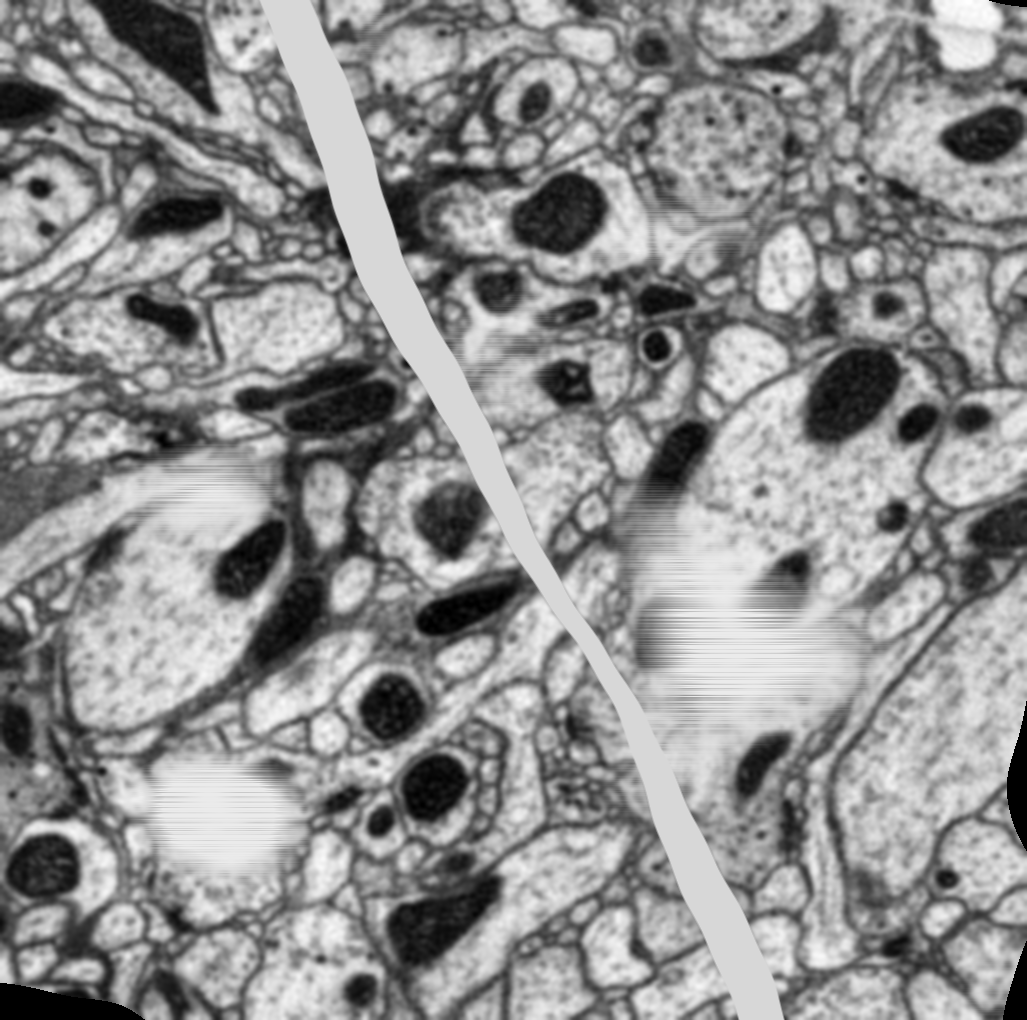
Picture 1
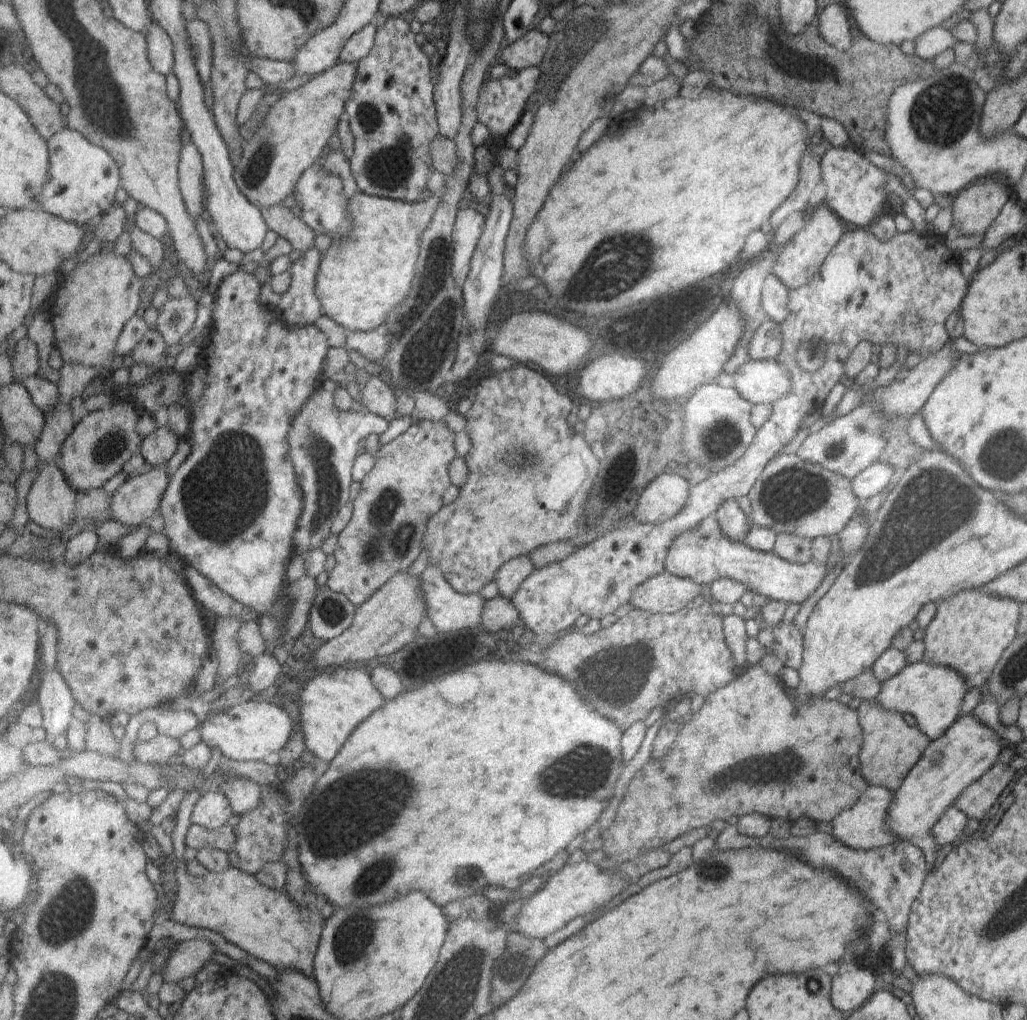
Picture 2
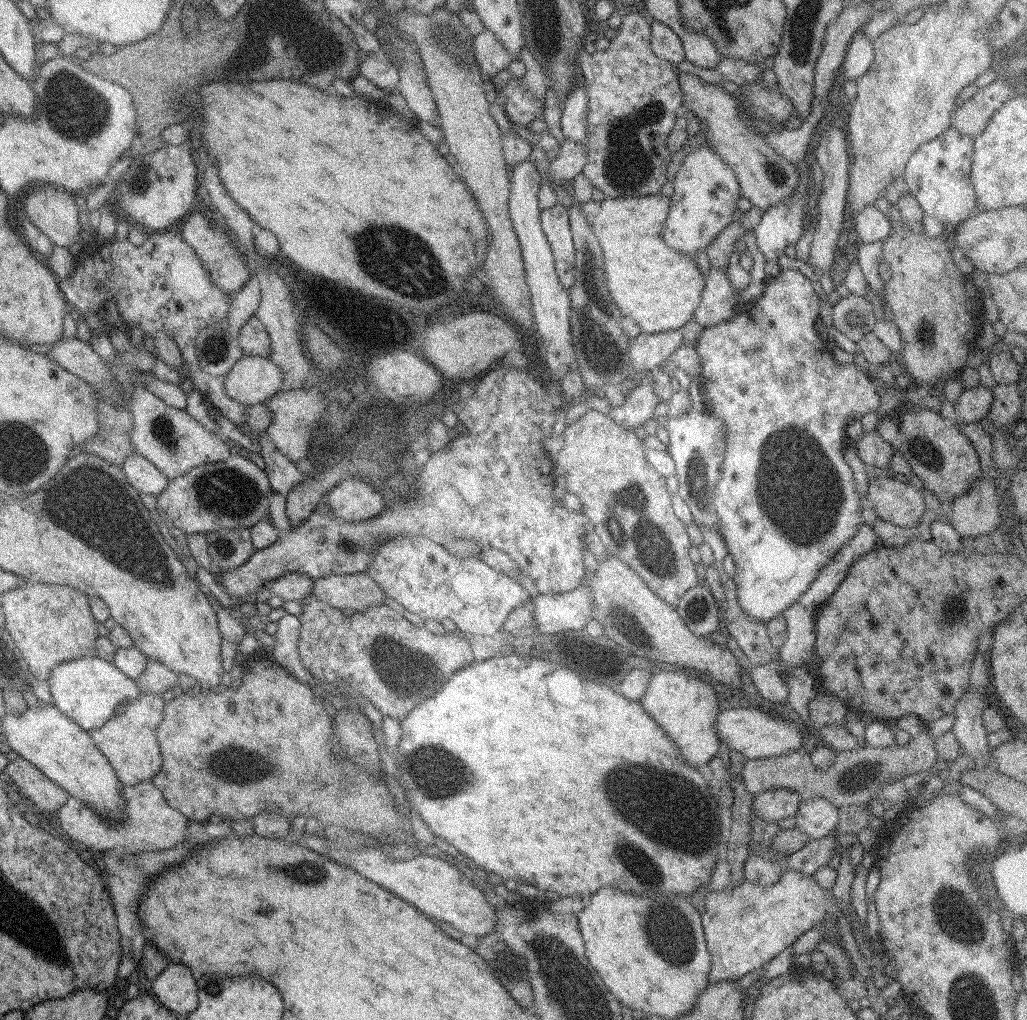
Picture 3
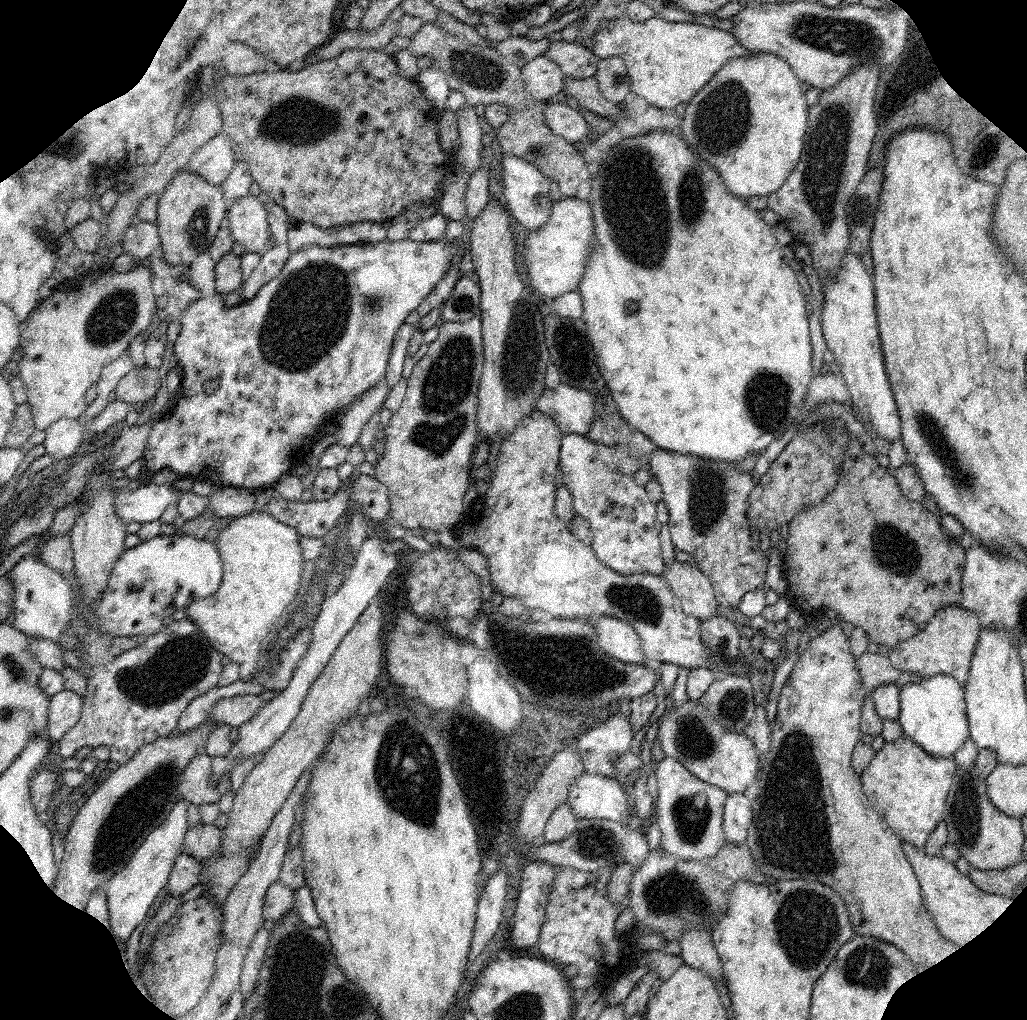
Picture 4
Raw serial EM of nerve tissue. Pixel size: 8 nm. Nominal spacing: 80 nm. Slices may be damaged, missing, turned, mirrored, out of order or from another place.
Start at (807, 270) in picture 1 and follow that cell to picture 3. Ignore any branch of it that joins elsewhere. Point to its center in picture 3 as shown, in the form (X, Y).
(757, 734)

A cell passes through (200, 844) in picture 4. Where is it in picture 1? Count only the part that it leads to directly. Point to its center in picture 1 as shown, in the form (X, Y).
(53, 428)

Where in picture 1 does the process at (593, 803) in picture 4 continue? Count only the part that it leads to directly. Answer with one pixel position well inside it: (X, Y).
(329, 732)

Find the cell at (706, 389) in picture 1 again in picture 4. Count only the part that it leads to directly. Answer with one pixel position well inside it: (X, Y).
(556, 253)

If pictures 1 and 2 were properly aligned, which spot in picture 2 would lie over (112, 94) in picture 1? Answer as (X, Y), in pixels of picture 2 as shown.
(165, 52)

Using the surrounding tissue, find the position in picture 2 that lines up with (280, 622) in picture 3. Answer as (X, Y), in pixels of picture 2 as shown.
(746, 622)

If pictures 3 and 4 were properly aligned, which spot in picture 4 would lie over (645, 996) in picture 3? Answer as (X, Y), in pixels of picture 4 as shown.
(787, 87)

